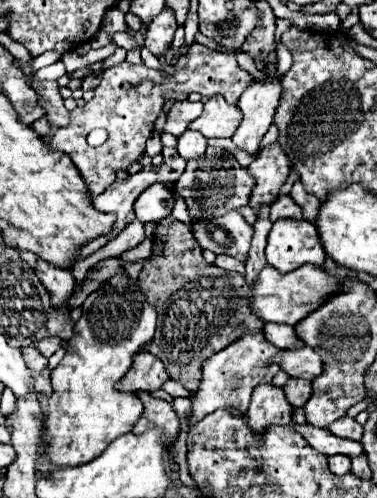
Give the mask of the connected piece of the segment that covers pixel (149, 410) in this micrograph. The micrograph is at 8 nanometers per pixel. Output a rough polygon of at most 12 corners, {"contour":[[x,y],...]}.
{"contour":[[144,391],[136,395],[144,403],[134,433],[158,427],[166,435],[166,447],[180,431],[180,419],[172,405]]}

